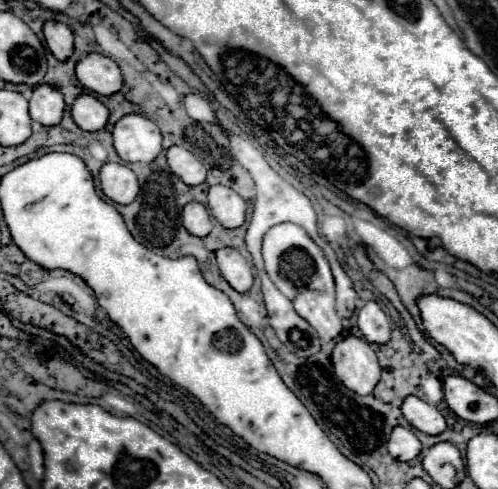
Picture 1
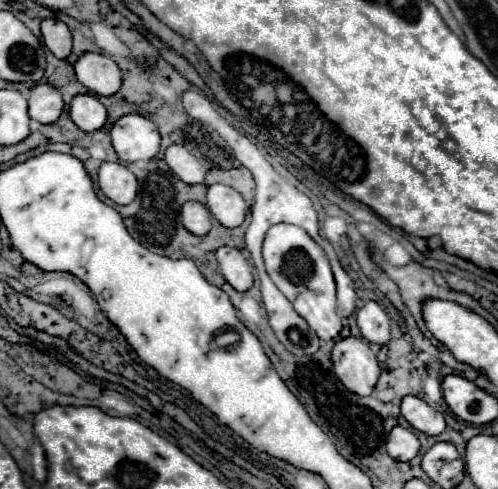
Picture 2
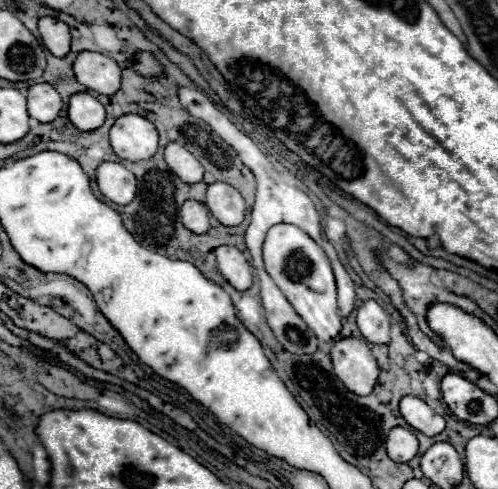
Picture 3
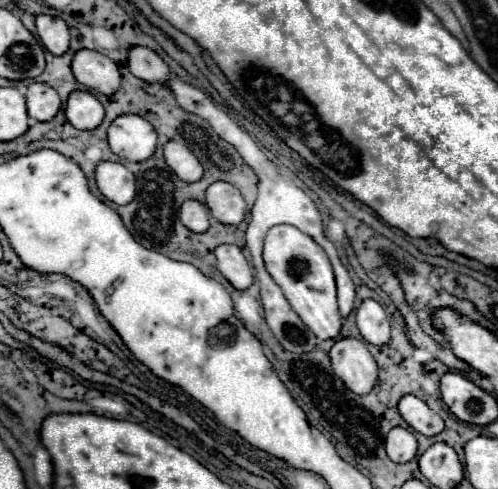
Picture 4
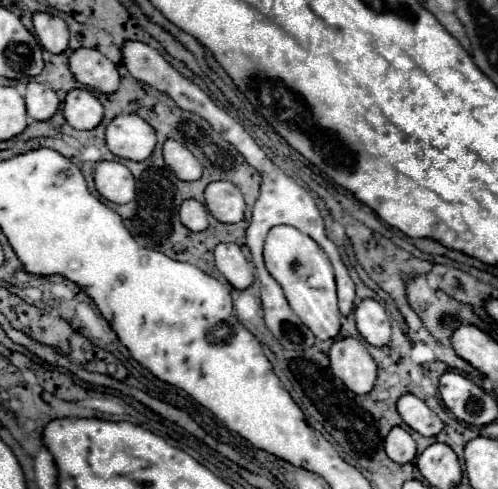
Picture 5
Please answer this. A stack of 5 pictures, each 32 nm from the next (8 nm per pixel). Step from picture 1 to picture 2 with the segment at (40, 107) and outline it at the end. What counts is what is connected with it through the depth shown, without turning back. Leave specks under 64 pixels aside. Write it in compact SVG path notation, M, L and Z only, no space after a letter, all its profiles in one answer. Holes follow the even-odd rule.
M34 84L30 88L30 98L28 98L28 114L30 118L42 122L42 124L52 124L58 120L60 112L64 108L60 92L50 86L50 84Z

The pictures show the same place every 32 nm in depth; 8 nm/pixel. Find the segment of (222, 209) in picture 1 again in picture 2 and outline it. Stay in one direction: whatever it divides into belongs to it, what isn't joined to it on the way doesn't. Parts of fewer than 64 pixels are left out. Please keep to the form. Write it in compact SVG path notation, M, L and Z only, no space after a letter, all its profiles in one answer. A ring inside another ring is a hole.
M212 184L208 188L208 202L212 216L226 228L240 226L246 216L246 202L244 198L226 184Z

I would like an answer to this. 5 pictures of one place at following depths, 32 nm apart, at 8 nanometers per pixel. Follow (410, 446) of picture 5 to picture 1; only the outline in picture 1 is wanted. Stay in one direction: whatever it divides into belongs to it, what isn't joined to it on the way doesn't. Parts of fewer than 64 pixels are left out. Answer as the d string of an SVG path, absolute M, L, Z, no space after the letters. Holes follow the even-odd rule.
M396 426L388 438L388 452L400 462L408 462L420 454L420 440L412 430Z

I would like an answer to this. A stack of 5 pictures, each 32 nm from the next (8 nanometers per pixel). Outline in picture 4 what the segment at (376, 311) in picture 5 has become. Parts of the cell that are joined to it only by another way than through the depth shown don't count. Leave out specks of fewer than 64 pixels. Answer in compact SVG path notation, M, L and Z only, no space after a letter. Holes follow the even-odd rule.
M364 300L356 310L356 324L362 338L374 346L390 342L390 320L384 318L384 308L376 300Z

